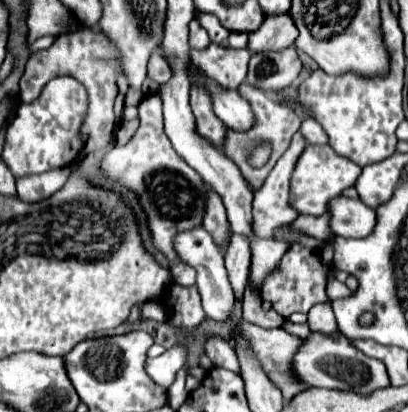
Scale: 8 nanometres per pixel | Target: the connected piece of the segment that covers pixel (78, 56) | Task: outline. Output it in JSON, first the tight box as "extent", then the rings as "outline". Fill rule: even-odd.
{"extent":[20,29,128,153],"outline":[[[82,29],[76,33],[56,37],[52,47],[32,53],[32,57],[28,59],[26,71],[20,79],[20,101],[24,101],[24,103],[34,101],[50,79],[54,79],[58,75],[72,75],[86,87],[88,99],[90,99],[88,115],[82,125],[84,151],[92,153],[92,151],[104,149],[108,145],[116,125],[120,125],[120,121],[122,121],[124,95],[128,91],[126,75],[122,75],[122,59],[116,59],[116,57],[118,57],[118,49],[114,47],[114,43],[106,43],[106,39],[102,39],[100,31]]]}

